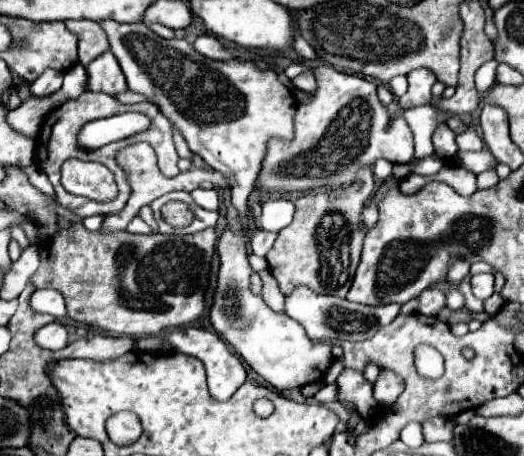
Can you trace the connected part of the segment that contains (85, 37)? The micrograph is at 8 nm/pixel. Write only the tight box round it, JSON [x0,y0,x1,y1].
[67,20,109,66]

